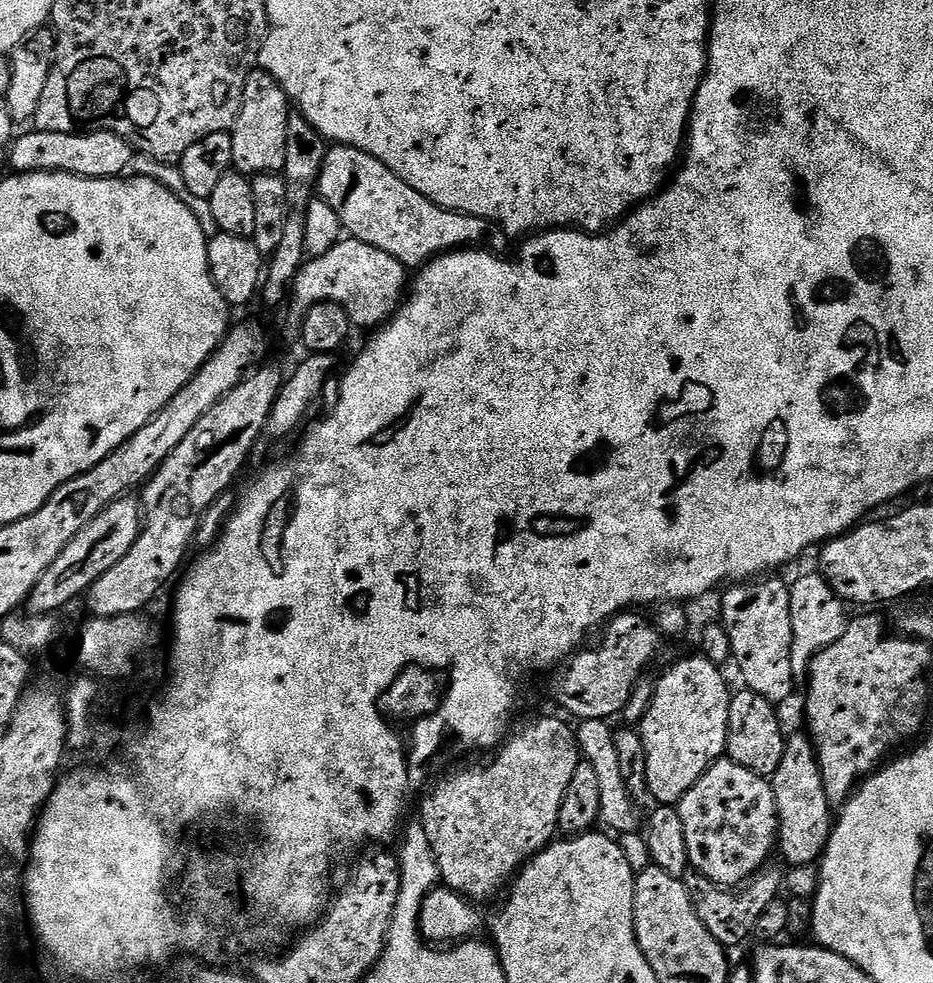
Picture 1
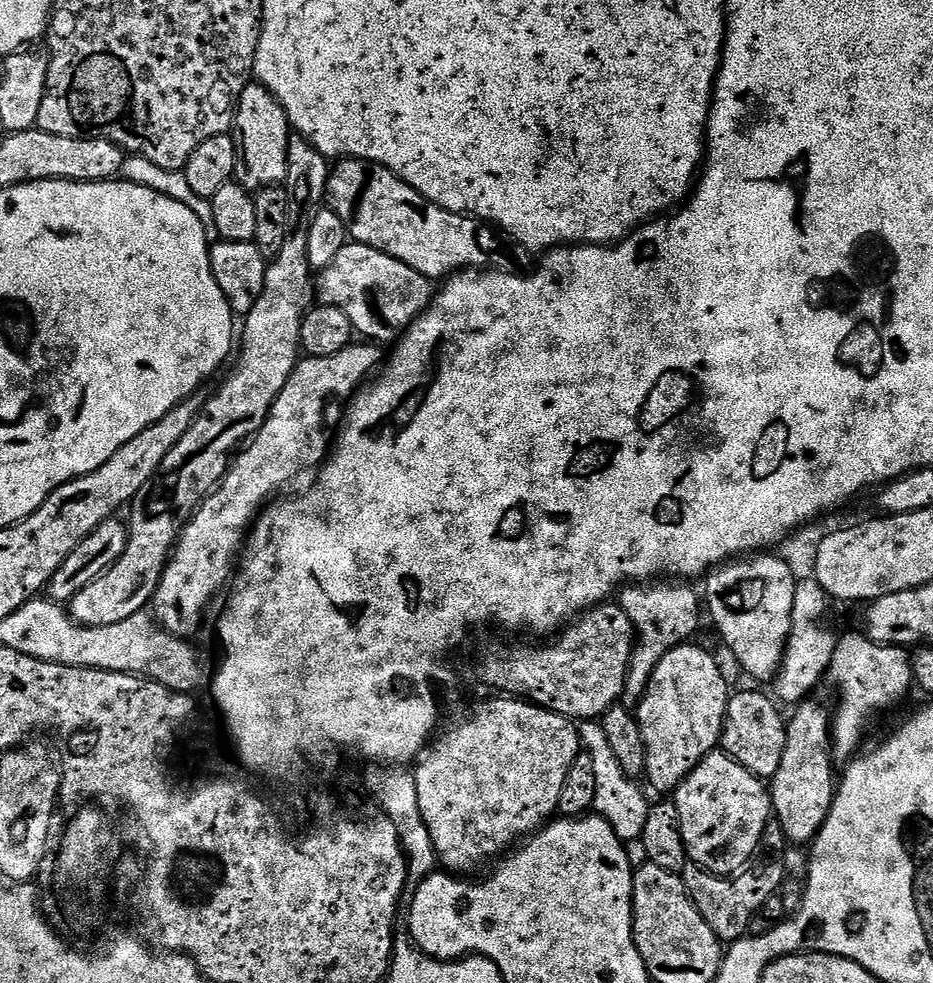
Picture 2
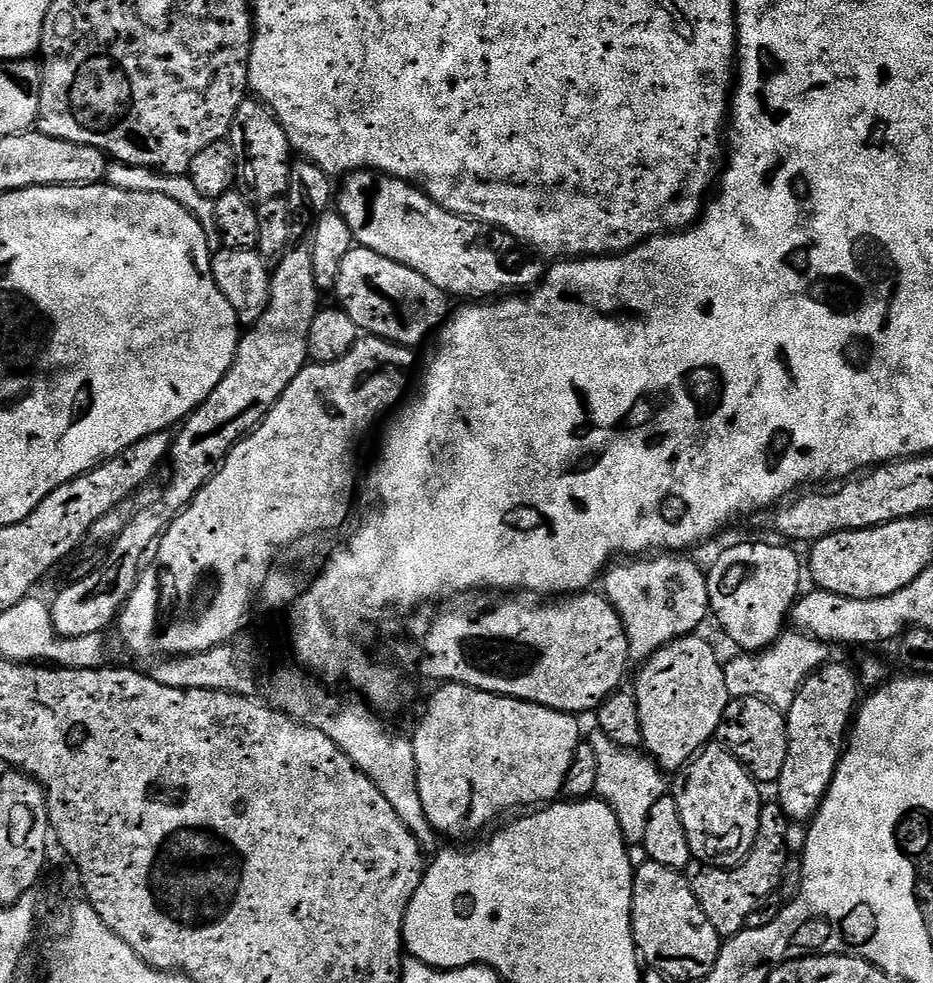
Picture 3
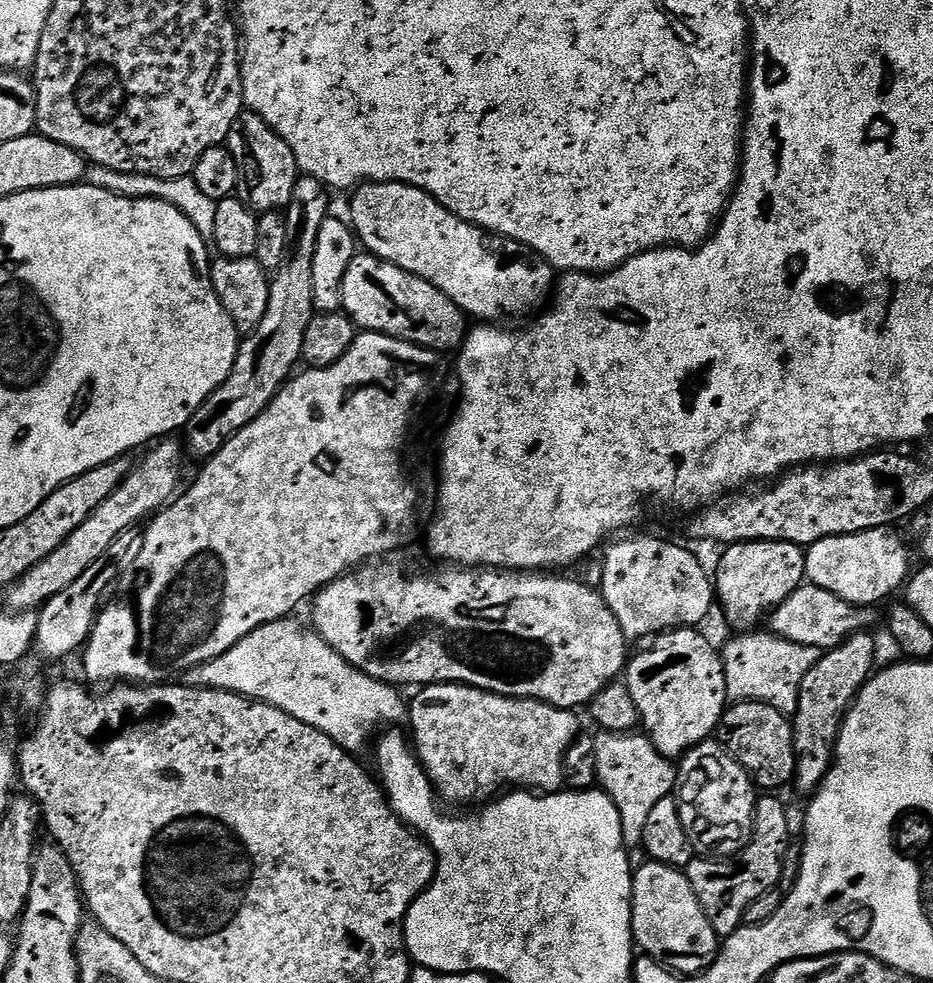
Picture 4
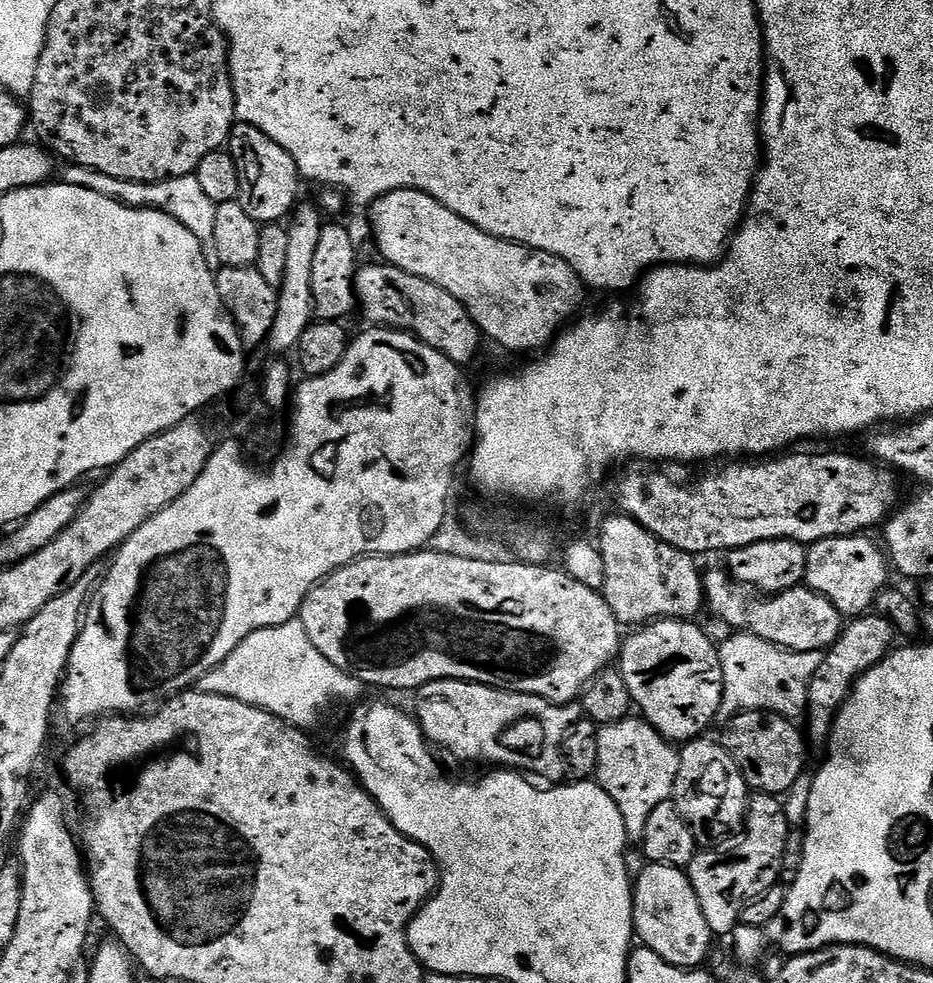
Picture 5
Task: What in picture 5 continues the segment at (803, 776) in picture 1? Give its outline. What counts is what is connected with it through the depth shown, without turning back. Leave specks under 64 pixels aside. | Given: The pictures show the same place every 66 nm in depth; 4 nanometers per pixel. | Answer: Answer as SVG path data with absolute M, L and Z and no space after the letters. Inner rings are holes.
M865 614L855 617L840 633L840 637L827 648L822 658L822 666L818 666L818 670L814 672L808 691L806 740L809 745L827 745L828 737L832 735L832 723L836 721L836 713L852 693L852 687L861 676L865 676L873 666L893 651L897 643L895 640L898 640L896 627L886 617Z

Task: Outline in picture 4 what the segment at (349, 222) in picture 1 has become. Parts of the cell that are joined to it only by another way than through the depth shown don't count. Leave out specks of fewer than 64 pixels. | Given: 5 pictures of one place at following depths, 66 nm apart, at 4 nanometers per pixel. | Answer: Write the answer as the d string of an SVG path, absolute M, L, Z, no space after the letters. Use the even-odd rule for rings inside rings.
M365 182L351 196L350 224L359 243L363 247L365 244L365 249L378 259L388 260L438 286L446 298L463 310L465 317L477 316L480 322L504 322L507 316L524 316L543 309L553 295L558 272L546 257L517 240L497 238L458 218L420 188Z

